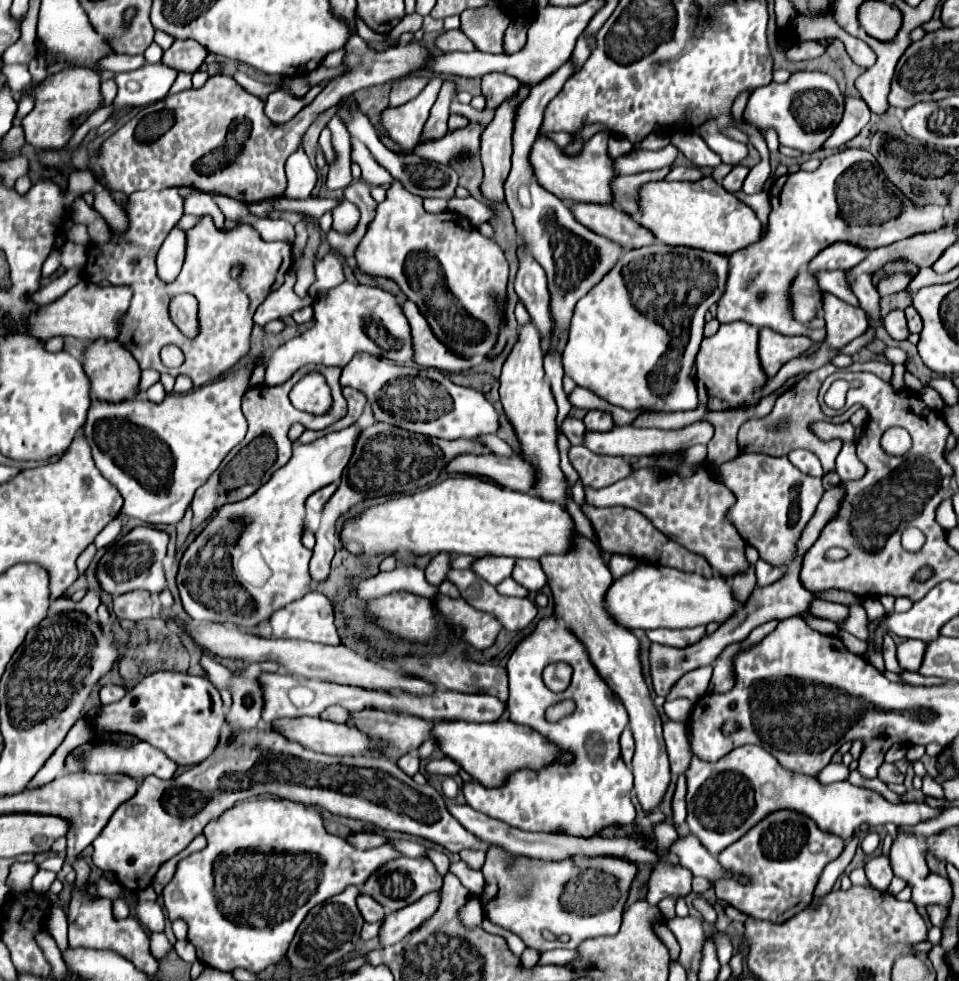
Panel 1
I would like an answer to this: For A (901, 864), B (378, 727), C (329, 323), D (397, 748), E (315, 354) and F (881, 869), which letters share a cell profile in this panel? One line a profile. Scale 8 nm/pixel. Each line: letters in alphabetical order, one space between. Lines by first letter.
A
B D
C E
F

